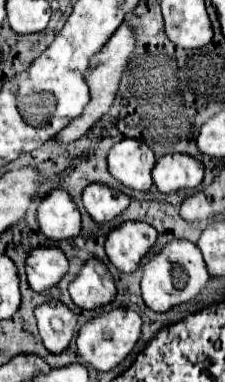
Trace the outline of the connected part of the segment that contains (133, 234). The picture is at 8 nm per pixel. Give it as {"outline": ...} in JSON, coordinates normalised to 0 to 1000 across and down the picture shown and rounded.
{"outline":[[[542,581],[471,618],[471,665],[533,712],[596,712],[693,618],[693,602],[649,581]]]}

